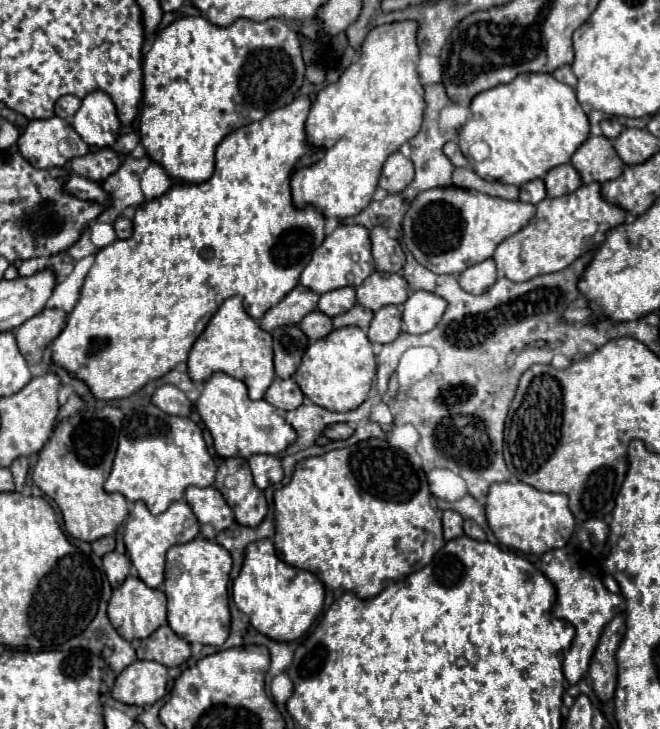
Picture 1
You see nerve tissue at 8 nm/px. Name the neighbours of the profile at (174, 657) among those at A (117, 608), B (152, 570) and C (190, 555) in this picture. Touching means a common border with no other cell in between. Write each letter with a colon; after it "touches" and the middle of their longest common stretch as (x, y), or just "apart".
A: touches (153, 631)
B: apart
C: touches (179, 635)

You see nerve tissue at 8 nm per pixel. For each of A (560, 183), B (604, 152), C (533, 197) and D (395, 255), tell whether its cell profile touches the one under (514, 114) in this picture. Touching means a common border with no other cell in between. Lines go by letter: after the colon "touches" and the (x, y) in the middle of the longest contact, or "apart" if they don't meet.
A: touches (554, 167)
B: touches (578, 147)
C: touches (530, 180)
D: apart

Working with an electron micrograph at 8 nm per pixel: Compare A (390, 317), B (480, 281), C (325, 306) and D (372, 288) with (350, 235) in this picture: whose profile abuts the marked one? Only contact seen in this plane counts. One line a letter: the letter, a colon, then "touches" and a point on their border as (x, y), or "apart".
A: apart
B: apart
C: touches (338, 288)
D: touches (364, 278)

